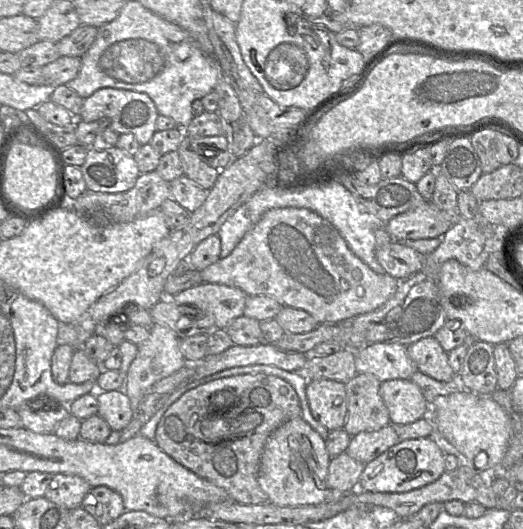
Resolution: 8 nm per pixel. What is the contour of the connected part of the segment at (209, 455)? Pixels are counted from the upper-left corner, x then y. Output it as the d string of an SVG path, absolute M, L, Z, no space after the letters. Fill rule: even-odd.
M263 373L242 374L210 381L195 387L178 398L160 419L155 442L158 447L196 475L224 489L229 499L241 504L264 504L267 494L258 483L261 456L268 437L283 423L301 416L298 395L284 379ZM230 390L236 396L235 405L214 412L210 397L217 391Z

